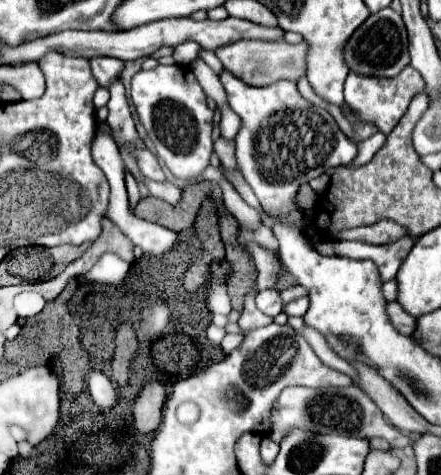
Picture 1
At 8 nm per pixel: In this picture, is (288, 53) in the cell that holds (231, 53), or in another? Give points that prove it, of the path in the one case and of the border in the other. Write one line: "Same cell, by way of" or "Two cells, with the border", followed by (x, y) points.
Same cell, by way of (259, 54)

